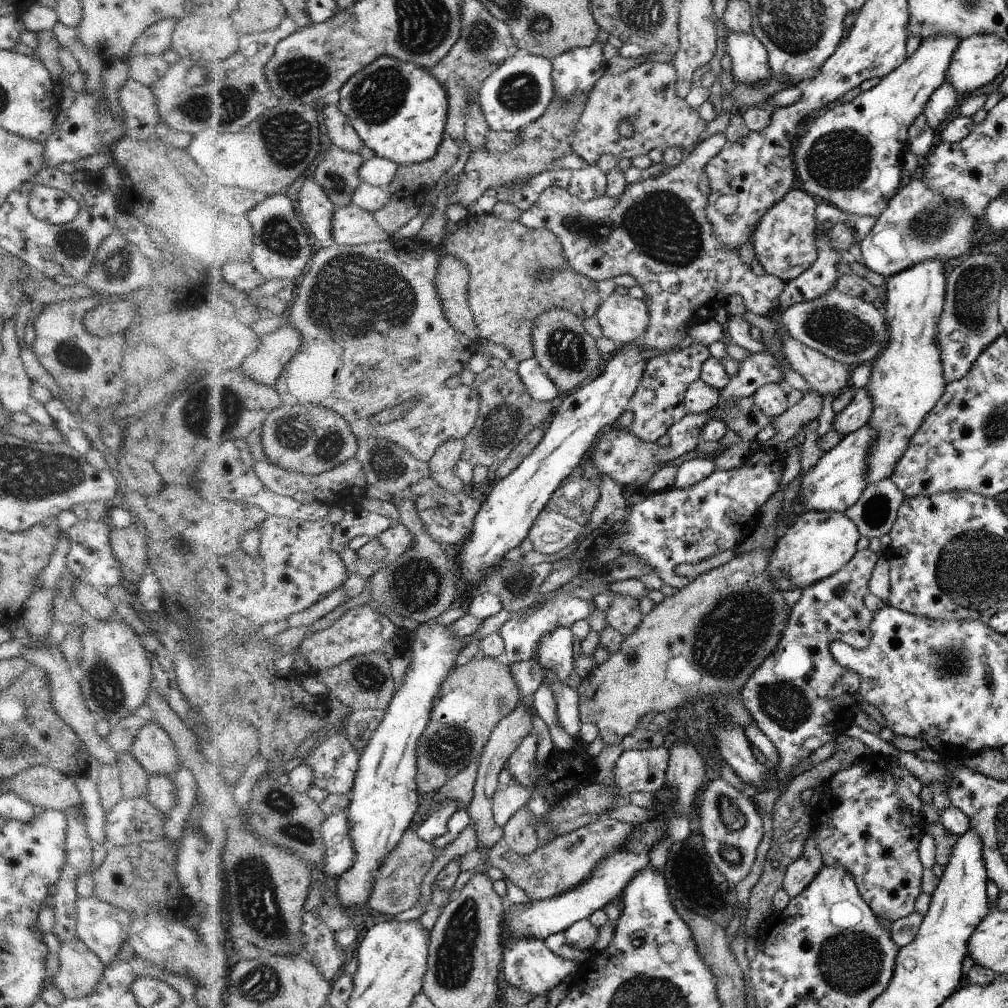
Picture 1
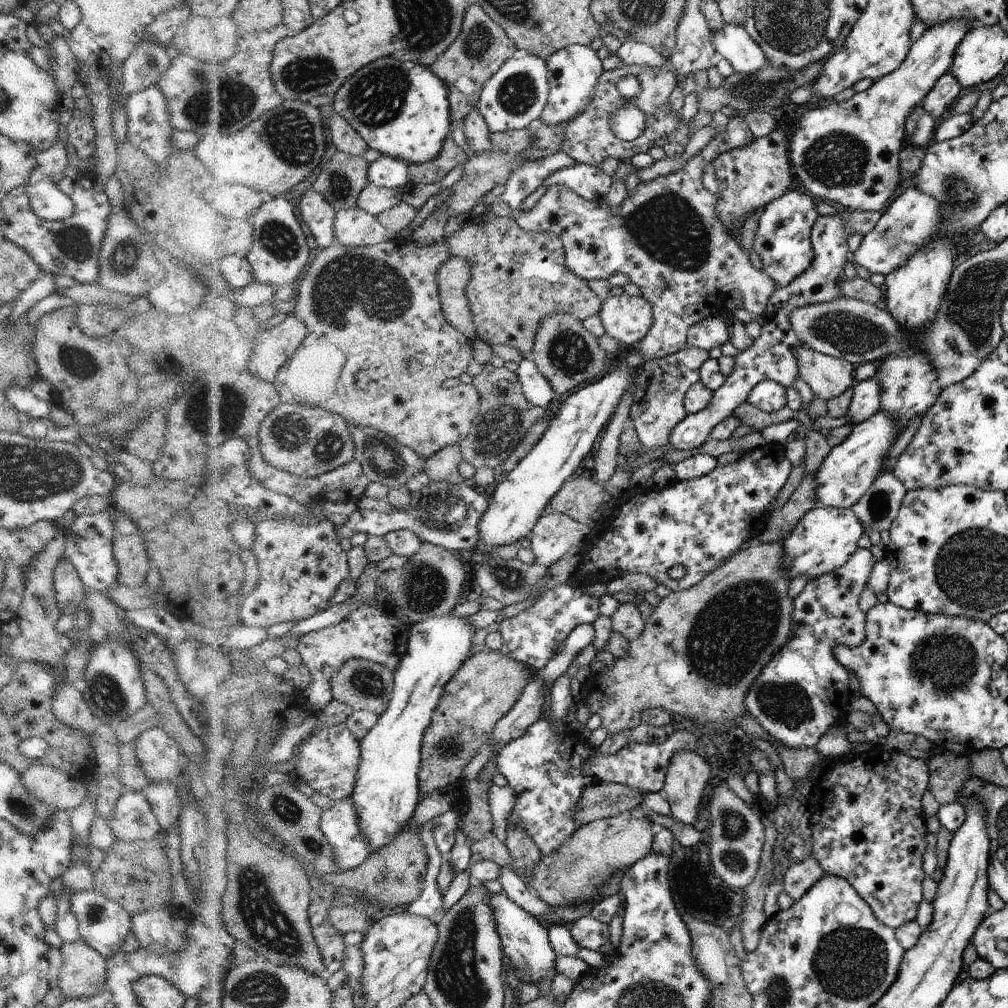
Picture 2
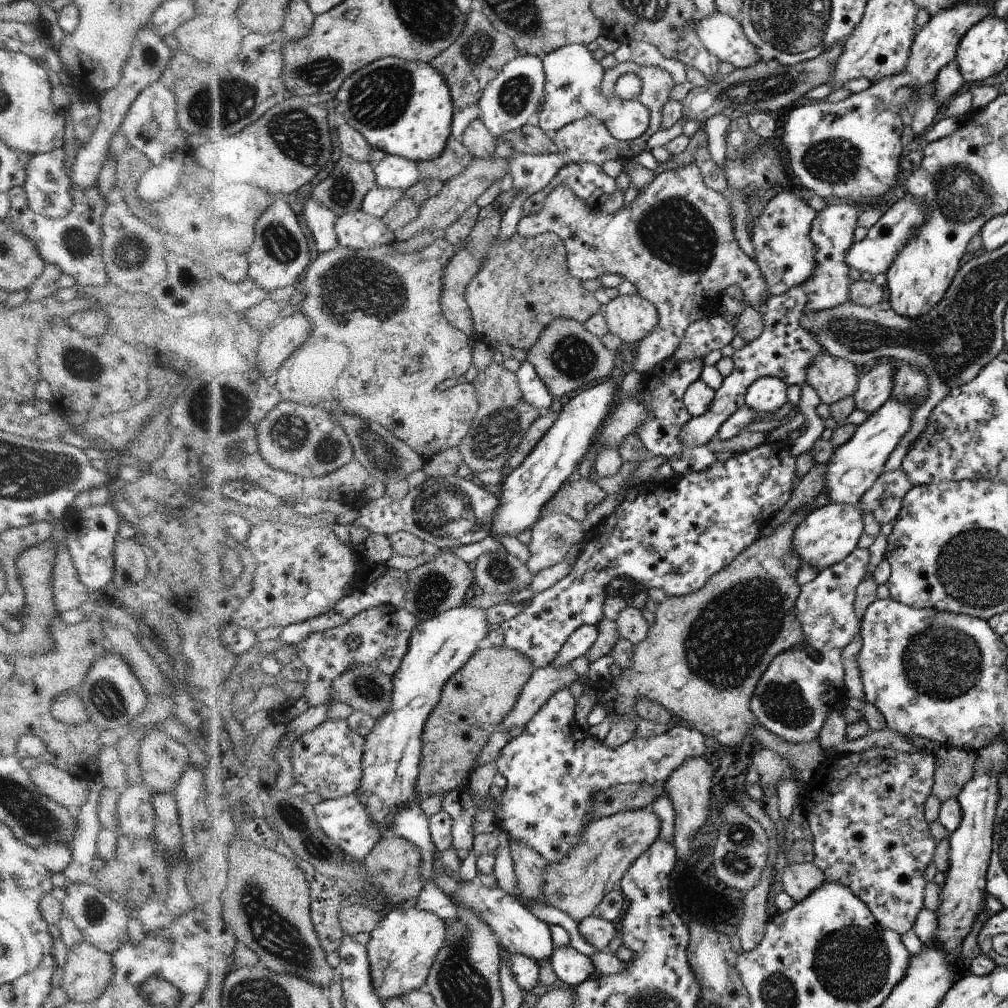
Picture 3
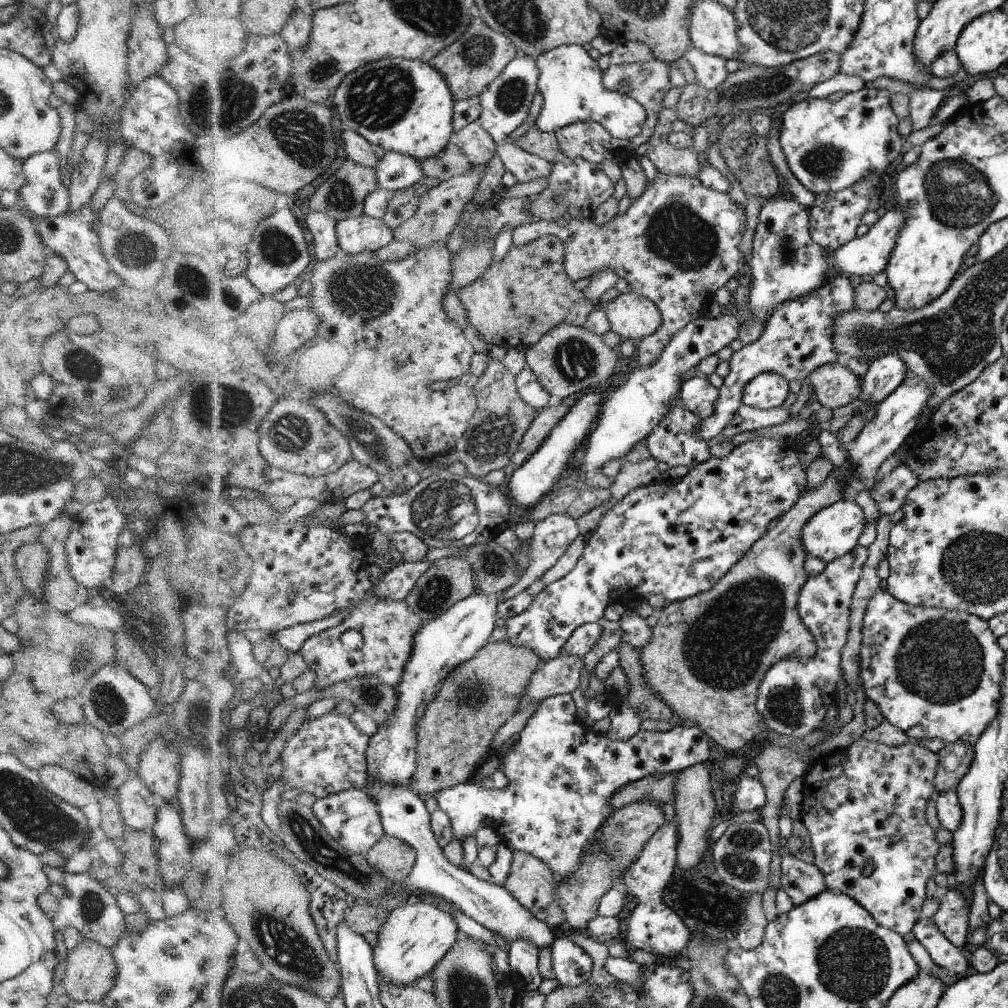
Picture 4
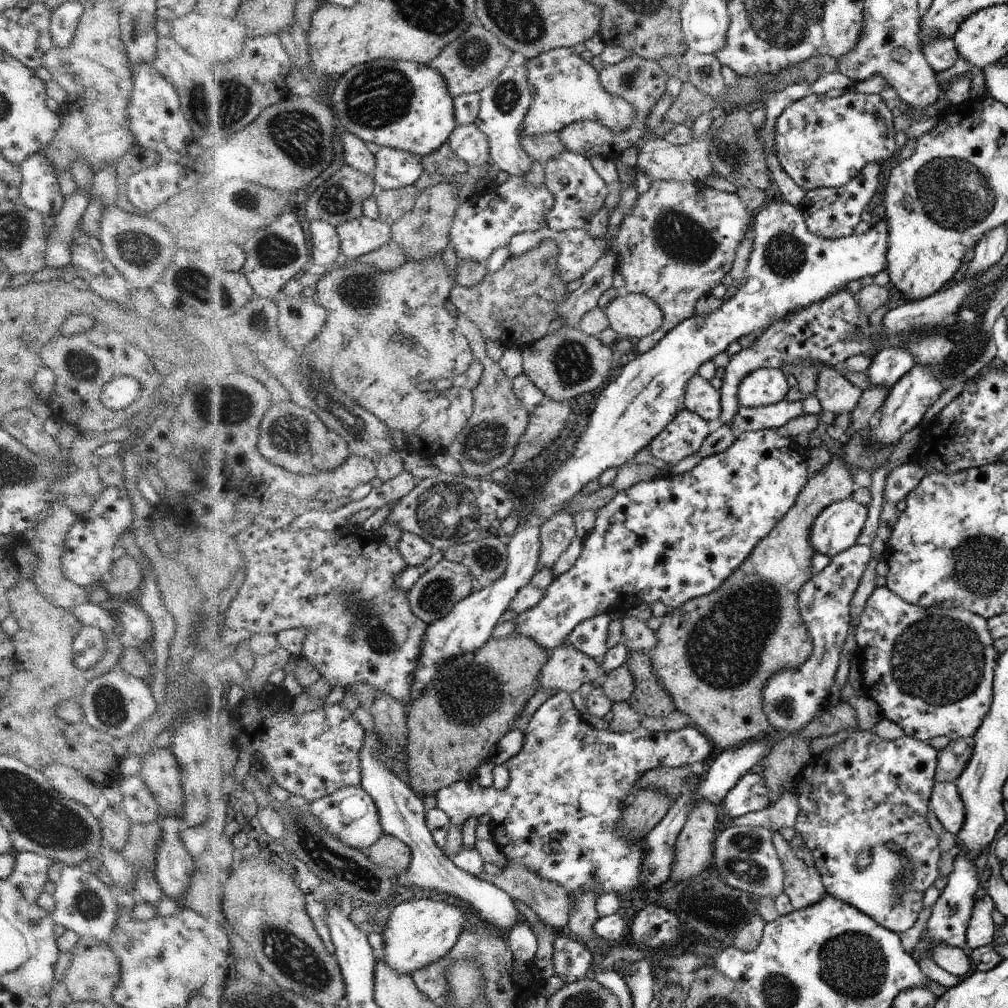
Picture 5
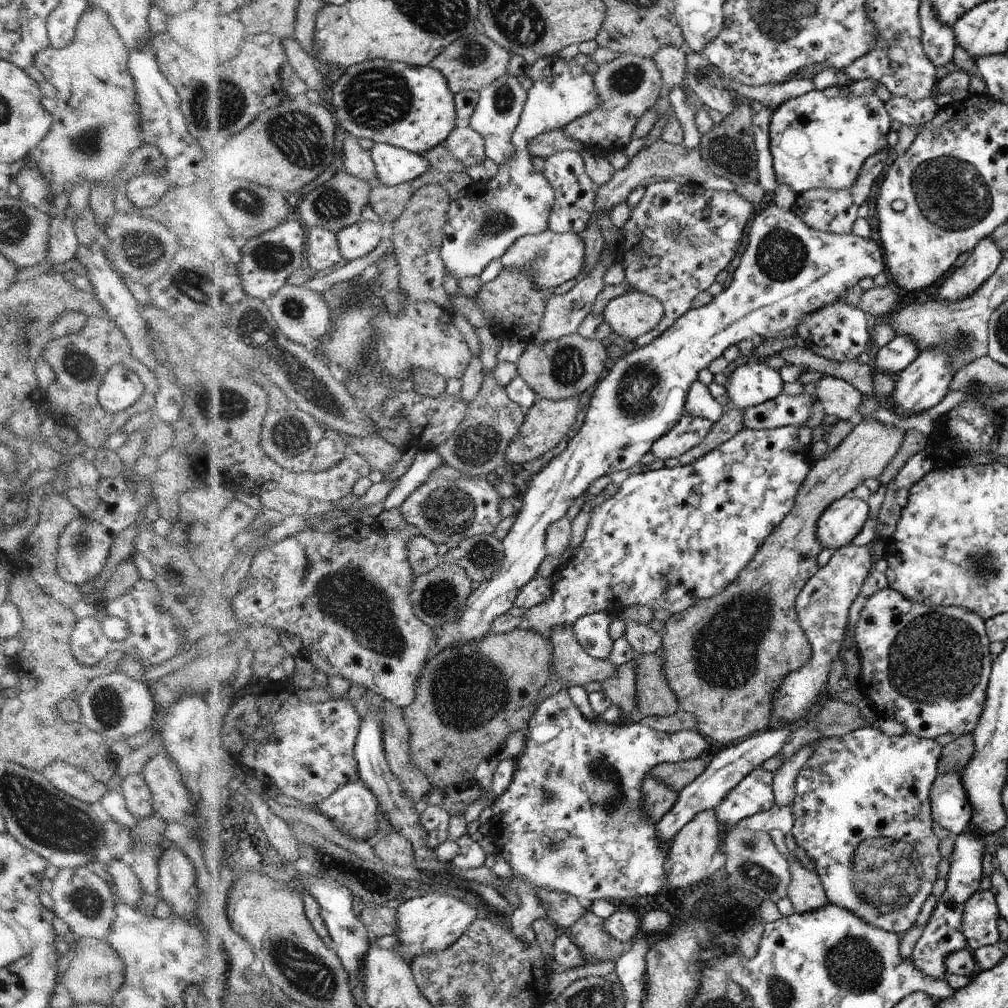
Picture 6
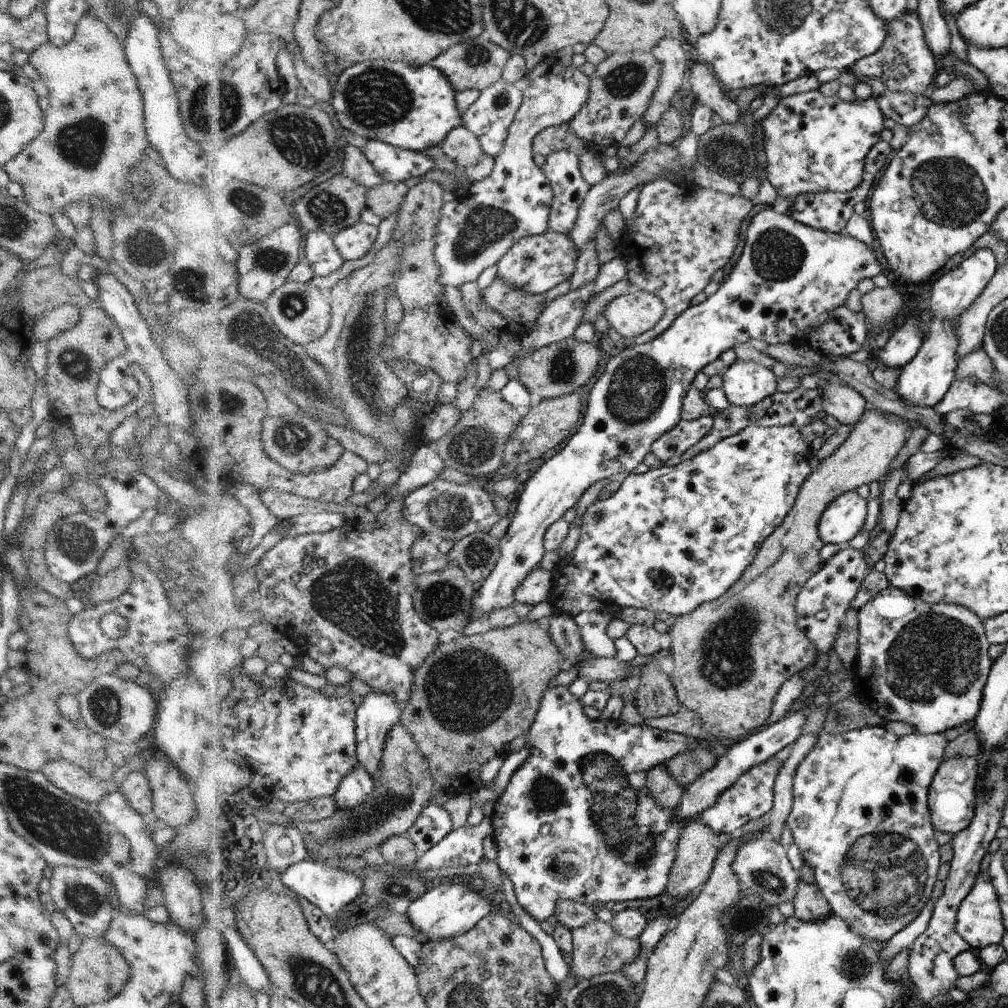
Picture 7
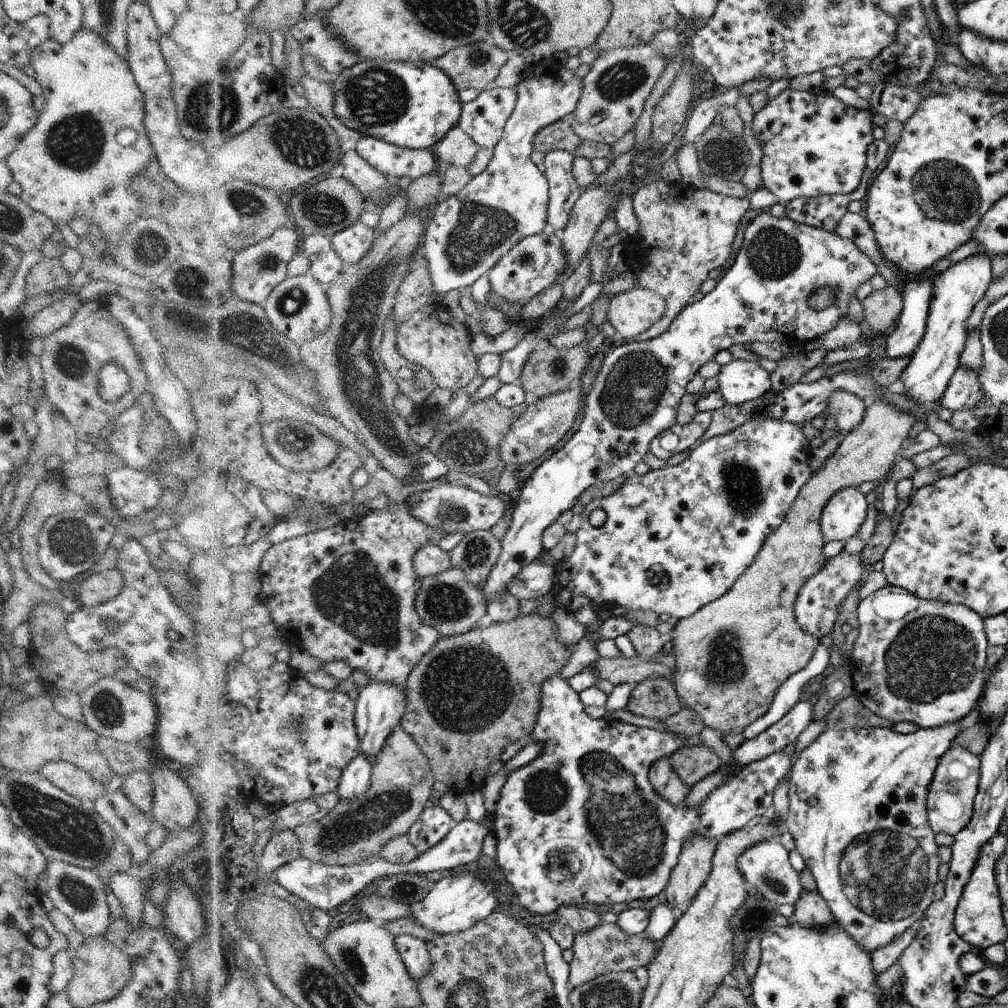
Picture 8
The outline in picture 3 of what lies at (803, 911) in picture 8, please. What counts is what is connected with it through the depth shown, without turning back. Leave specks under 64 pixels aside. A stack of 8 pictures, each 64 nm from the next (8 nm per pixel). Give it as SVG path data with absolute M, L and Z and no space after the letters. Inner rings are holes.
M788 862L782 874L783 891L795 902L804 901L825 882L825 871L814 862Z

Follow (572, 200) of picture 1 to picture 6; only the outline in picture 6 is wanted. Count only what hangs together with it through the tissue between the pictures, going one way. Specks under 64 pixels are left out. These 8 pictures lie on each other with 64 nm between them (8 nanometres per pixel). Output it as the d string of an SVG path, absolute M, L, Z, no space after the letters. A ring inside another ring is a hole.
M661 181L646 187L646 193L631 210L631 219L626 224L630 228L626 230L626 238L630 238L630 254L626 254L626 266L630 266L630 270L626 270L625 282L629 285L629 290L639 291L660 300L664 304L665 317L650 333L636 338L638 347L650 345L670 330L684 314L690 311L692 300L702 290L712 286L718 272L722 272L734 258L744 234L746 220L748 216L752 216L752 208L754 206L748 200L744 200L743 196L738 196L735 190L731 192L709 188L702 190L699 185L684 186L673 181ZM547 229L536 235L518 238L518 241L514 242L500 258L500 262L502 269L510 271L527 269L536 283L536 291L543 293L546 289L554 289L564 282L578 278L586 266L586 246L584 238L578 232L554 233Z

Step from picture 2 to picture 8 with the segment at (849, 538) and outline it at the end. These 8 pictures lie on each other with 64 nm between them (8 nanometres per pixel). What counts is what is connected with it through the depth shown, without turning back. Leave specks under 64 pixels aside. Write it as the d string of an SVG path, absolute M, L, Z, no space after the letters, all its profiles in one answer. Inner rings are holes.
M857 487L840 489L821 514L821 530L826 542L852 538L864 525L866 510L866 496Z

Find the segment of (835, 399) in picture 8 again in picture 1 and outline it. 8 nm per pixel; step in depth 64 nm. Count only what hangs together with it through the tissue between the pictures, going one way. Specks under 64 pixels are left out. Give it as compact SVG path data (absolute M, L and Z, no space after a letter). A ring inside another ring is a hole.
M780 330L783 353L789 364L798 371L802 378L810 385L811 390L818 394L832 394L833 396L850 384L850 367L836 362L829 356L802 344L800 340L792 338L788 330Z

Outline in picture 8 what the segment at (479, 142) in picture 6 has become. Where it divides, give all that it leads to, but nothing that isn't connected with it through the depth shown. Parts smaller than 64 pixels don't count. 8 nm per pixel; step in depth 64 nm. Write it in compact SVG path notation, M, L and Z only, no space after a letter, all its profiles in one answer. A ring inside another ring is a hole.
M456 126L436 147L441 166L457 165L465 168L473 162L479 147L458 126Z

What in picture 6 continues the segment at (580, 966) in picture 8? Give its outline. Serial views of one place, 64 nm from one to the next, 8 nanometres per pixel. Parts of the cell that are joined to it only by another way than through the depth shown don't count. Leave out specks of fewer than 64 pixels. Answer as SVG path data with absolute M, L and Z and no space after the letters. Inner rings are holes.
M590 905L586 913L574 926L567 930L576 946L581 948L584 964L594 962L617 961L624 951L624 943L604 932L603 919L598 918Z

